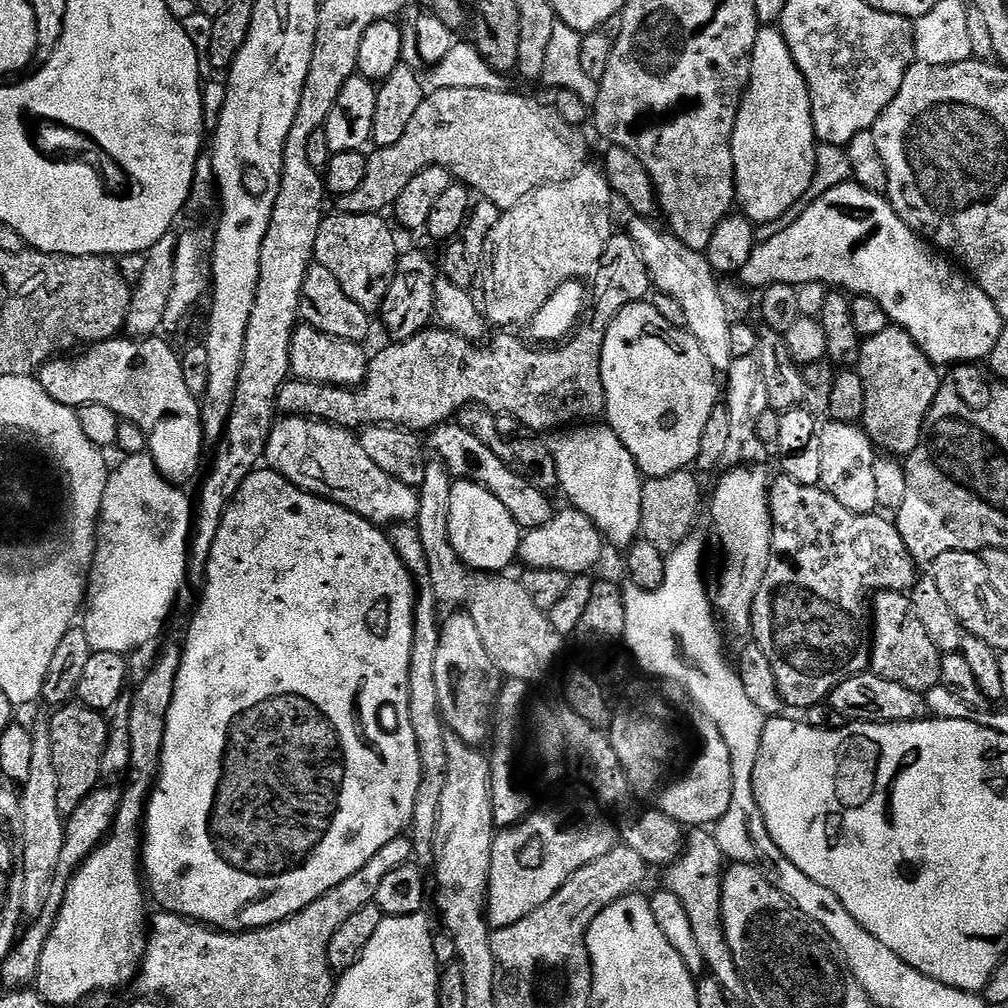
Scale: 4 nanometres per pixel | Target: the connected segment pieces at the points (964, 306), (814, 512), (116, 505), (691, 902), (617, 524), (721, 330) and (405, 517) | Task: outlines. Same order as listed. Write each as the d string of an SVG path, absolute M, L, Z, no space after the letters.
M847 182L826 190L812 202L793 224L785 223L781 232L757 243L750 254L750 262L740 268L741 277L753 276L760 290L771 288L773 284L822 284L836 290L843 289L853 297L874 298L878 306L886 310L889 321L897 328L905 328L910 338L914 338L916 345L937 366L984 362L991 357L1006 326L998 306L990 302L975 280L957 270L951 259L945 258L913 232L883 195L871 192L858 183Z
M780 474L771 481L768 490L768 508L772 512L772 561L768 563L766 574L758 586L758 594L754 598L752 607L752 631L755 643L760 645L765 654L770 658L770 666L774 666L774 676L778 682L778 688L782 694L785 705L791 708L812 708L831 697L833 690L839 684L846 682L859 672L869 671L872 659L872 618L870 615L870 597L878 592L902 592L911 593L912 587L918 579L918 565L913 560L910 550L906 550L906 542L902 542L902 534L898 534L895 523L888 520L884 514L867 512L866 514L854 514L834 498L834 494L825 492L819 486L802 486L794 482L794 478Z
M124 456L121 464L115 465L114 470L109 471L106 490L102 494L102 506L100 507L100 522L96 530L96 550L92 557L92 567L90 575L86 581L86 607L82 612L82 627L86 634L86 642L90 642L93 652L123 652L132 654L135 648L140 648L143 644L148 644L164 628L164 623L168 620L168 615L172 612L172 603L176 600L176 591L180 588L180 583L186 580L188 569L188 545L190 543L190 533L192 531L192 521L194 519L194 504L183 492L183 487L177 486L173 481L156 469L156 464L151 456Z
M696 830L687 837L686 847L678 859L667 865L668 882L666 888L673 892L682 902L686 914L690 918L690 928L694 930L694 938L702 950L704 967L725 993L732 998L745 995L744 979L734 962L734 954L730 952L722 916L722 888L726 871L726 858L718 846L715 835L708 830Z
M588 422L557 431L550 447L557 462L559 491L568 495L567 503L590 517L611 547L624 550L635 544L644 523L644 480L636 459L622 446L622 438L607 423Z
M648 218L633 219L633 224L626 228L627 235L638 246L642 254L642 262L646 262L646 270L652 277L656 292L670 294L682 306L688 323L687 331L698 338L698 346L710 358L710 366L718 374L726 374L731 369L733 354L730 348L730 330L733 323L726 316L725 307L719 297L720 284L717 273L708 265L707 255L690 250L676 236L669 234L663 227L659 228Z
M284 416L272 426L264 451L267 467L284 476L303 492L333 500L377 526L407 524L415 521L420 505L419 491L398 478L390 478L373 462L359 439L349 429L336 428L323 420L306 416Z

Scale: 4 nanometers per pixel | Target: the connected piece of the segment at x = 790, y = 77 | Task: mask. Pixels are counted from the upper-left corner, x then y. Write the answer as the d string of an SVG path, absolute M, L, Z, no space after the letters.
M764 26L756 33L756 41L754 42L754 50L752 51L752 77L748 83L748 90L744 94L744 100L740 103L738 110L738 118L734 126L734 134L732 135L732 153L734 154L734 170L736 171L736 199L739 201L738 208L743 215L752 221L753 225L772 224L775 220L783 221L788 211L799 202L803 196L807 197L811 190L812 179L816 170L816 149L818 141L816 139L816 126L812 121L812 99L810 98L810 90L808 84L804 81L804 75L801 74L792 54L790 46L786 42L786 38L781 34L779 27Z

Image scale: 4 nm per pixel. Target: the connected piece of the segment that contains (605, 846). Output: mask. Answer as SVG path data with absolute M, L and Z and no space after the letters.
M591 799L588 800L576 800L549 812L533 811L519 824L501 831L493 839L486 913L493 929L522 922L526 914L550 902L550 898L554 898L556 891L579 868L593 864L617 843L618 836L613 825L609 821L608 825L600 817L601 809Z

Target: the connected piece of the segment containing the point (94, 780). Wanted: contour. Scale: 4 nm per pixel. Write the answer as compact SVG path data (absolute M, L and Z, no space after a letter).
M69 702L53 712L56 713L47 725L50 746L54 750L54 766L58 770L58 810L67 818L101 783L102 756L106 754L108 741L108 716L79 702Z

